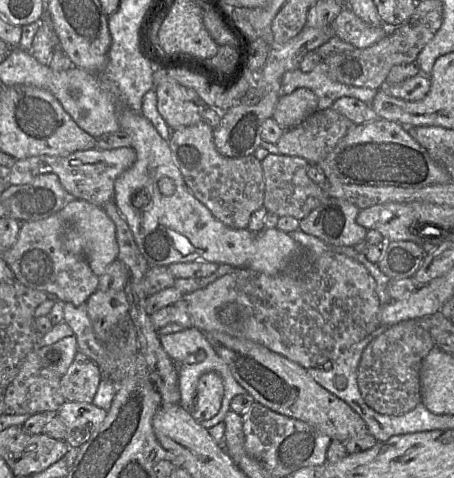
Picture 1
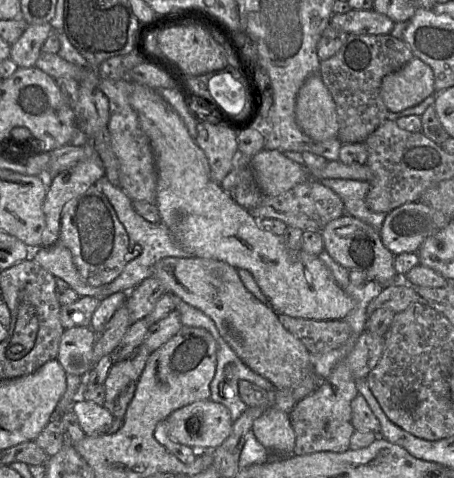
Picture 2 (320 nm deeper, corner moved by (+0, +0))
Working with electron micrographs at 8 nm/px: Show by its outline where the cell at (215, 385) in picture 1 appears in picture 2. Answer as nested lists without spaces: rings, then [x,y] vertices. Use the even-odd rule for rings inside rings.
[[[210,399],[177,409],[166,420],[170,437],[198,452],[212,452],[220,446],[229,437],[232,425],[229,410]]]

